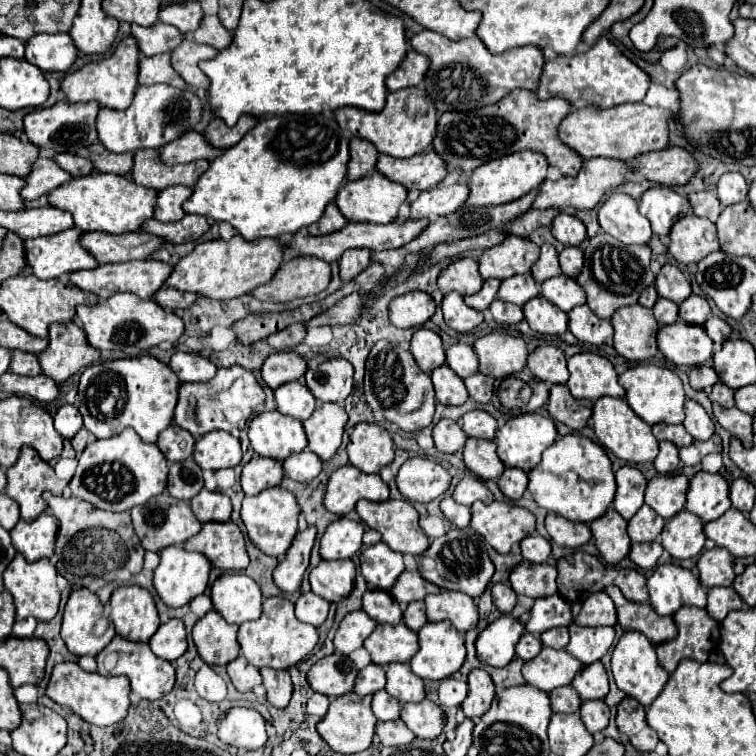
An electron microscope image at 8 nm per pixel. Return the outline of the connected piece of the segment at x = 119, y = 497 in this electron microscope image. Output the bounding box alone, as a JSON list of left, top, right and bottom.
[70,429,168,511]

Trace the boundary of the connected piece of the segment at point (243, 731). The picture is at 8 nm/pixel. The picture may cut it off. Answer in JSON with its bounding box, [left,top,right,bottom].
[218,707,266,749]

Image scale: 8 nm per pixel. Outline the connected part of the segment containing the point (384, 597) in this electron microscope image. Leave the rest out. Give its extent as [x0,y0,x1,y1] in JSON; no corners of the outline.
[362,591,402,625]

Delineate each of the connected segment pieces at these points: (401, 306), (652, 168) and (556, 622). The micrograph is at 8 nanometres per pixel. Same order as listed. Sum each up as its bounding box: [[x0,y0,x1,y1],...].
[[390,291,434,329],[632,147,698,185],[526,593,572,635]]

